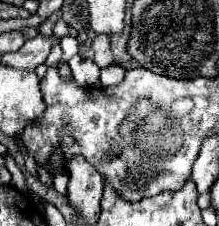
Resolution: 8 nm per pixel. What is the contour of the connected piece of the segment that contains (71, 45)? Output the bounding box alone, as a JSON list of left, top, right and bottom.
[60,36,78,60]

